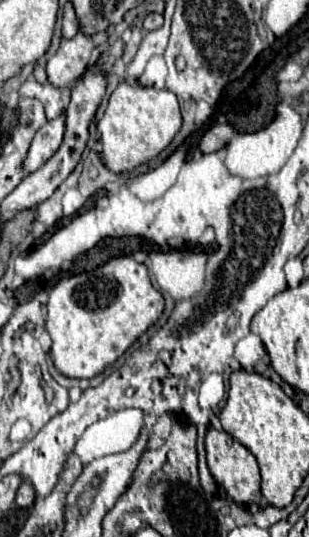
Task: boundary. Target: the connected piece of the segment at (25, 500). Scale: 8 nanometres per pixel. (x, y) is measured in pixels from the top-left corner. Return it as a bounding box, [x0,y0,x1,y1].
[16,481,36,509]

